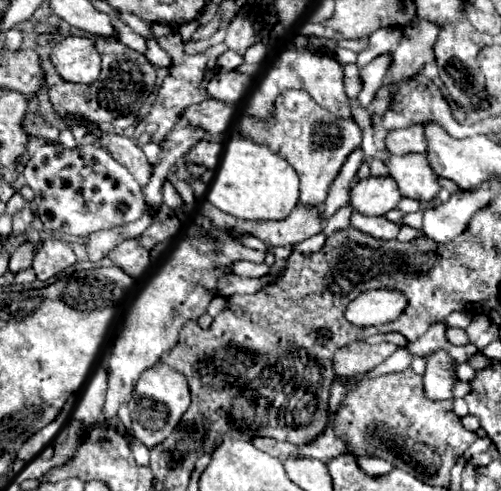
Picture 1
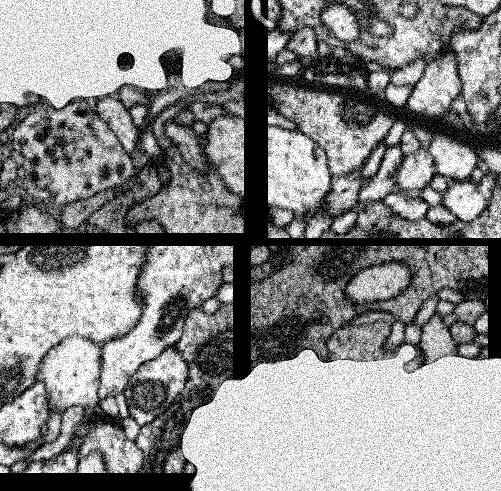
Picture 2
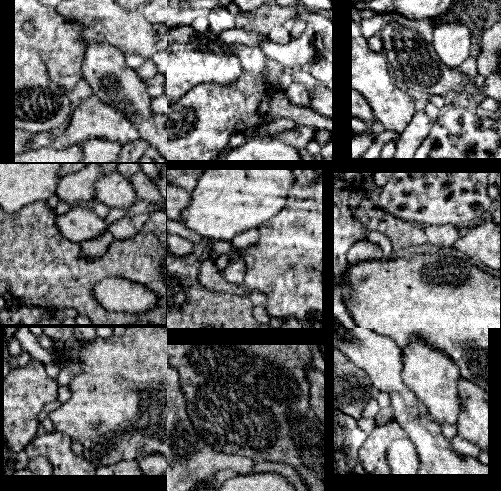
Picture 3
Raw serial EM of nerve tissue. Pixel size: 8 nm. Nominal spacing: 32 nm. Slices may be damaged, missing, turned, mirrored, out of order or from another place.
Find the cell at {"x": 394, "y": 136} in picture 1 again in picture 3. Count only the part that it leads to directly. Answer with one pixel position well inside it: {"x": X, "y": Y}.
{"x": 98, "y": 152}

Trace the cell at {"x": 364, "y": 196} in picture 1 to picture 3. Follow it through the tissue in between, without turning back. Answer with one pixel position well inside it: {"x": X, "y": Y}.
{"x": 115, "y": 192}

